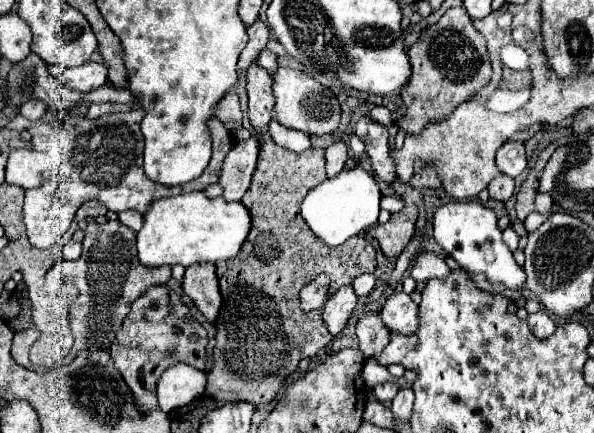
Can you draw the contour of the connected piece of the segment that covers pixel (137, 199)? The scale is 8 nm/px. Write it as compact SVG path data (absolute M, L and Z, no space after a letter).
M134 108L126 114L100 116L96 120L90 120L74 110L68 112L68 116L62 122L78 128L78 150L64 164L62 176L52 176L40 188L26 190L24 224L28 228L28 238L30 238L32 246L50 248L52 244L55 244L56 240L58 241L60 236L70 228L70 222L74 220L76 210L86 200L96 198L102 204L106 204L108 210L114 210L114 212L138 210L144 214L146 208L150 208L150 204L156 200L178 196L184 192L204 190L206 186L218 182L218 176L222 170L222 160L226 158L228 150L234 144L234 136L222 126L222 122L218 118L212 118L208 122L214 148L212 148L212 160L206 166L204 174L184 186L162 186L162 184L148 180L142 170L142 148L144 148L144 138L140 132L142 116L144 116L144 112L140 108Z

